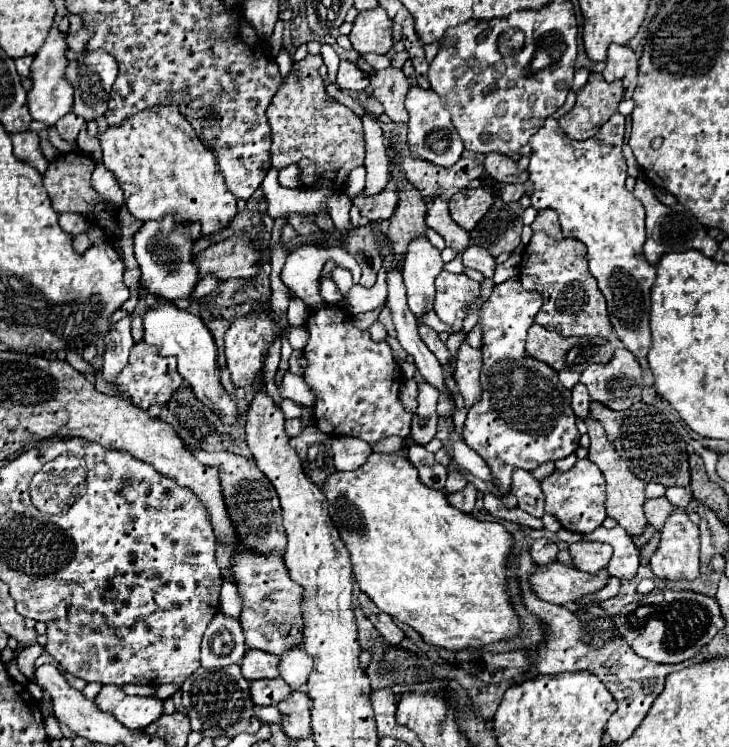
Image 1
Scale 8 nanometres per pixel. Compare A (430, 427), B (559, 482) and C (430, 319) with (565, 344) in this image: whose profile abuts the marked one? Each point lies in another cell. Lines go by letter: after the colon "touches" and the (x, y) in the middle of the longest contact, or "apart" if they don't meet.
A: apart
B: apart
C: apart

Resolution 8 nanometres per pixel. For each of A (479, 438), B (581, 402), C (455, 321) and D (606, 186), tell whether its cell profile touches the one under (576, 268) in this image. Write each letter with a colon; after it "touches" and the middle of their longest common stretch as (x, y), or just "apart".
A: touches (532, 290)
B: apart
C: apart
D: touches (587, 262)

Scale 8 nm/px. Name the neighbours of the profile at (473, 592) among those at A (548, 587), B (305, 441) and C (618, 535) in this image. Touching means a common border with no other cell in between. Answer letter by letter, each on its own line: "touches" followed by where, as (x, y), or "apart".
A: apart
B: touches (327, 478)
C: apart

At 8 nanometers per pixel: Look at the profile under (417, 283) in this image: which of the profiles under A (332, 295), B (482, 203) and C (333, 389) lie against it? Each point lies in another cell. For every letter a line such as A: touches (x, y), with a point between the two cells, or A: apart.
A: apart
B: apart
C: apart

